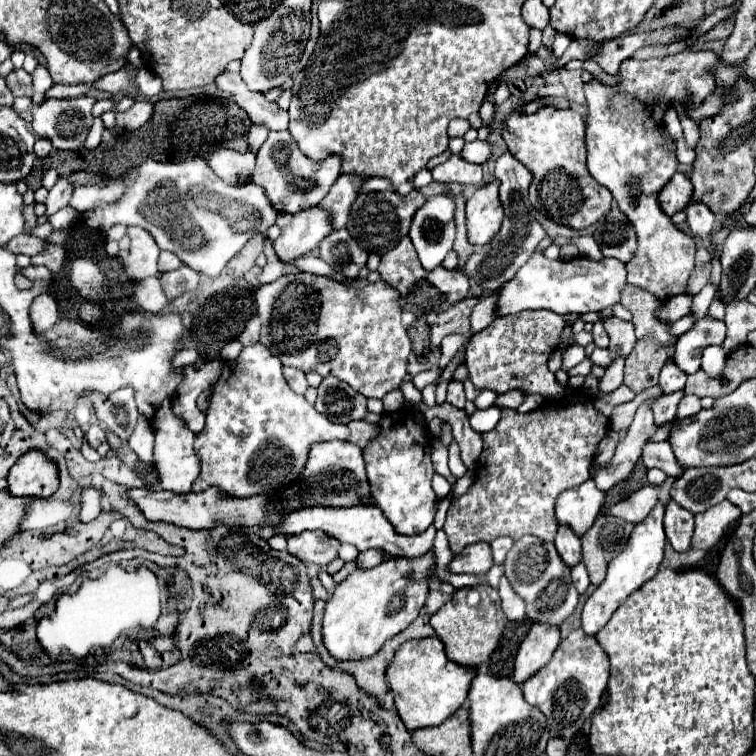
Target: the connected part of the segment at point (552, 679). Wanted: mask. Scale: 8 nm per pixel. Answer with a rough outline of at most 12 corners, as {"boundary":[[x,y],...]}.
{"boundary":[[583,629],[523,685],[569,741],[601,705],[609,657]]}

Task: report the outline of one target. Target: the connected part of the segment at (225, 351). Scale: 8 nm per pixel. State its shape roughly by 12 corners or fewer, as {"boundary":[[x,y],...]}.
{"boundary":[[235,339],[223,345],[221,359],[235,359],[243,345]]}

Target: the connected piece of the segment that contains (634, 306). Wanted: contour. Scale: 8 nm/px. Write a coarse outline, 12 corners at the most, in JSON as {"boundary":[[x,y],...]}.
{"boundary":[[625,285],[621,305],[635,317],[637,339],[675,347],[671,325],[655,317],[663,303],[641,287]]}

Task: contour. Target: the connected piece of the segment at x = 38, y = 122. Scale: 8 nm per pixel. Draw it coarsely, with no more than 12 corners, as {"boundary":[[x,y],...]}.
{"boundary":[[45,99],[33,107],[33,133],[55,149],[81,149],[93,103]]}

